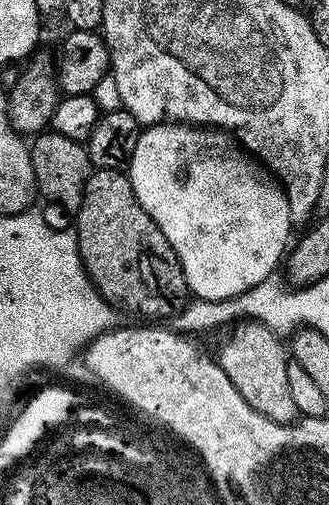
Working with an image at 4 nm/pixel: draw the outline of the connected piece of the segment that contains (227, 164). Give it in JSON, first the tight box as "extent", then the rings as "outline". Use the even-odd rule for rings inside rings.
{"extent":[127,122,291,300],"outline":[[[166,122],[146,127],[141,133],[139,142],[135,142],[135,154],[128,162],[127,175],[135,190],[135,198],[139,198],[139,206],[143,206],[143,210],[147,210],[147,214],[151,214],[151,218],[159,226],[159,230],[163,230],[167,242],[171,242],[175,254],[183,266],[183,274],[189,284],[189,291],[196,299],[226,300],[232,296],[238,296],[251,290],[251,286],[259,286],[259,282],[263,282],[263,278],[267,278],[272,272],[278,271],[279,265],[291,244],[291,239],[289,240],[289,228],[291,229],[289,198],[285,194],[284,187],[264,167],[254,163],[242,151],[230,133],[204,126],[182,126],[177,122]]]}

